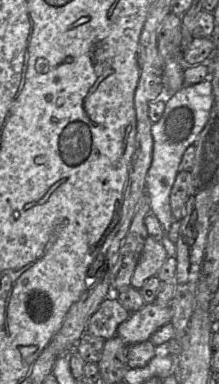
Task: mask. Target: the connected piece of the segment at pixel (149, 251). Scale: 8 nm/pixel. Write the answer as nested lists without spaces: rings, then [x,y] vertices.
[[[148,236],[132,275],[131,286],[140,290],[147,279],[157,275],[167,257],[162,242]]]

